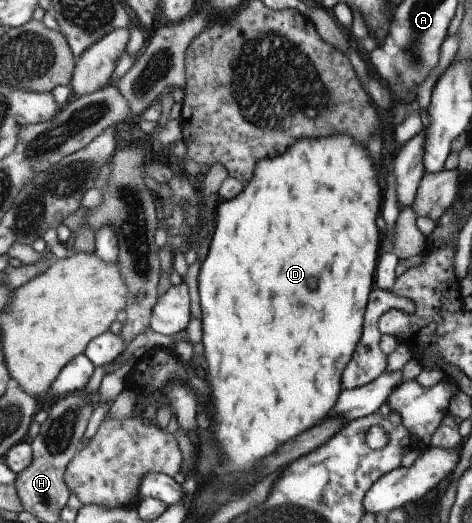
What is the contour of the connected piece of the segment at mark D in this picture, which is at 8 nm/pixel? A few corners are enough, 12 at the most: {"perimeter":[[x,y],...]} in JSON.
{"perimeter":[[346,135],[259,159],[198,273],[226,471],[327,415],[380,189]]}

